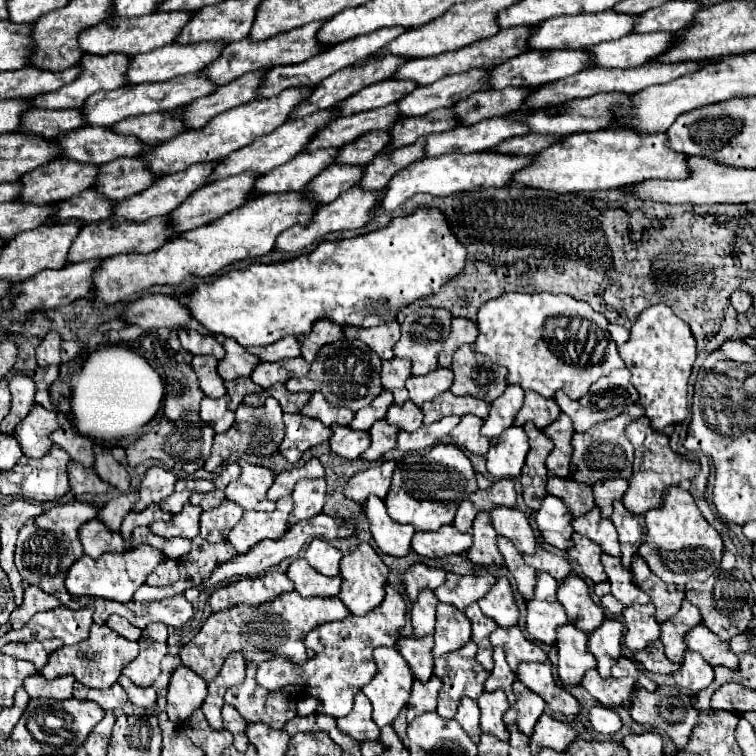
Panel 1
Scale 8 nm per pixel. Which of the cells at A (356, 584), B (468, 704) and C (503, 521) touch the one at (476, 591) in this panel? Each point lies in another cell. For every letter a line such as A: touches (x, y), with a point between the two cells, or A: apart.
A: apart
B: apart
C: apart

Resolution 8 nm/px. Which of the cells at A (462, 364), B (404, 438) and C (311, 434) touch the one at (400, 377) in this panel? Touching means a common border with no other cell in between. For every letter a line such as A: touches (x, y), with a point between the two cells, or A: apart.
A: apart
B: apart
C: apart

